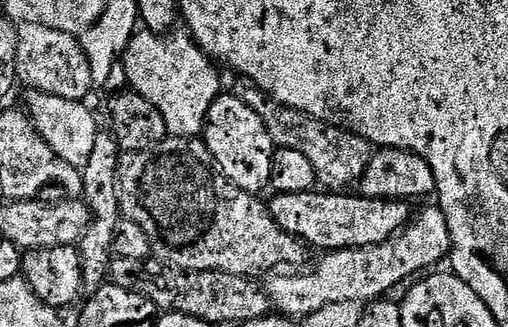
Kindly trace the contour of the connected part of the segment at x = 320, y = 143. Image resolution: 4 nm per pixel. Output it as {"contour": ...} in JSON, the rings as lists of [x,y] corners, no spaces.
{"contour":[[[253,83],[243,84],[240,96],[248,107],[260,110],[267,129],[274,136],[275,146],[283,149],[295,149],[308,155],[312,167],[316,167],[318,185],[330,191],[345,190],[345,185],[361,182],[363,175],[368,171],[368,163],[374,158],[376,149],[369,141],[365,141],[360,135],[343,129],[341,125],[330,125],[327,121],[321,121],[301,113],[295,109],[279,107],[273,100],[264,100],[264,94]]]}

